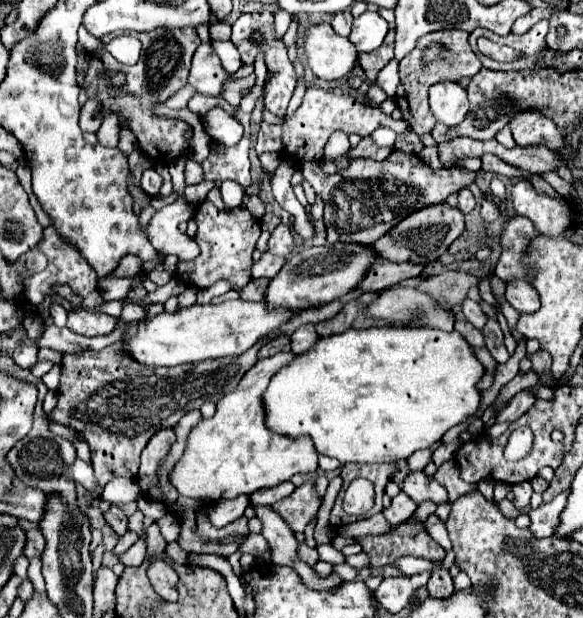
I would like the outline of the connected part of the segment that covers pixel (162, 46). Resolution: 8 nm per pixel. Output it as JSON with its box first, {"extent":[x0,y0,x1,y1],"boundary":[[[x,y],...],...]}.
{"extent":[100,28,200,162],"boundary":[[[156,28],[152,32],[134,34],[134,36],[142,42],[142,58],[134,66],[116,62],[112,54],[100,54],[100,60],[108,72],[126,74],[126,86],[122,86],[124,90],[114,94],[114,90],[104,88],[100,102],[102,102],[104,114],[118,112],[120,118],[130,120],[126,126],[134,130],[134,134],[138,138],[138,146],[146,154],[160,156],[166,162],[174,162],[176,158],[186,154],[190,148],[190,140],[184,138],[184,134],[190,126],[184,120],[154,116],[152,106],[164,102],[168,96],[174,95],[188,82],[190,60],[192,60],[192,54],[196,52],[196,48],[200,46],[200,38],[198,38],[196,30],[192,30],[192,28],[184,28],[184,30]]]}

